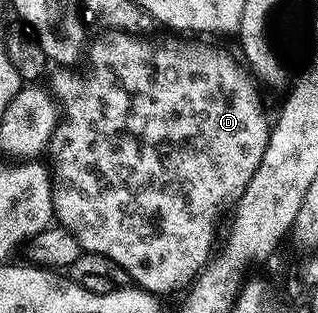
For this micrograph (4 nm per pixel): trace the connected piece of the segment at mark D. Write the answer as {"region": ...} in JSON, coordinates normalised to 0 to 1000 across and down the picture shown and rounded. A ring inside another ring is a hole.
{"region":[[[327,93],[318,109],[324,112],[314,121],[283,125],[280,157],[267,173],[274,214],[261,227],[242,224],[248,217],[173,217],[154,236],[154,288],[192,355],[192,374],[142,476],[160,565],[160,665],[182,719],[214,735],[270,808],[343,818],[355,843],[381,843],[403,891],[434,923],[465,927],[491,946],[550,939],[560,927],[575,933],[597,917],[626,866],[667,821],[670,789],[679,783],[676,732],[686,728],[701,681],[711,671],[717,681],[752,642],[770,601],[783,601],[783,575],[796,575],[796,550],[808,550],[808,524],[821,524],[821,498],[833,498],[833,473],[852,431],[846,377],[840,390],[840,364],[827,355],[827,326],[814,316],[814,288],[802,278],[805,252],[792,227],[755,188],[752,201],[720,163],[698,160],[689,147],[660,147],[651,137],[660,131],[604,128],[588,115],[475,121],[478,115],[453,115],[447,105],[352,93]]]}

